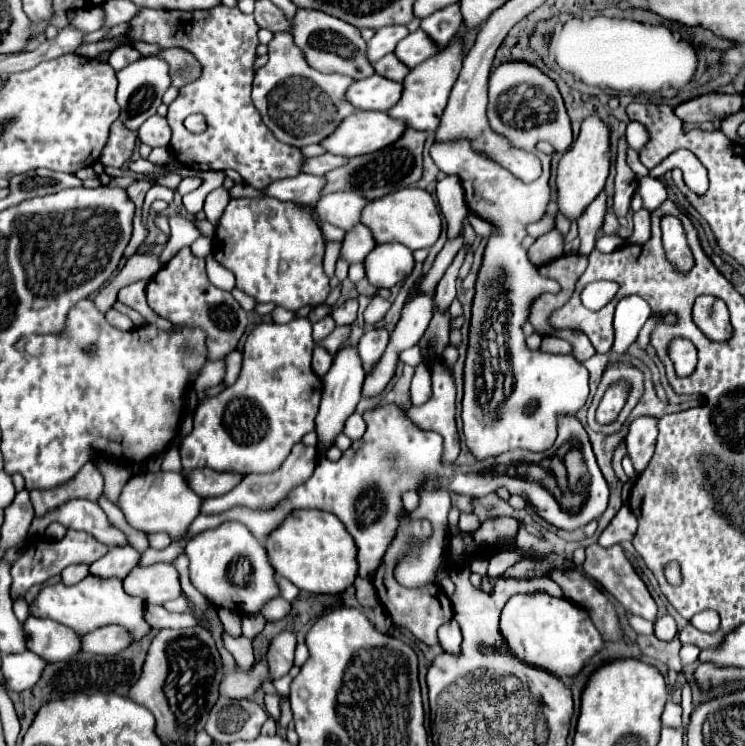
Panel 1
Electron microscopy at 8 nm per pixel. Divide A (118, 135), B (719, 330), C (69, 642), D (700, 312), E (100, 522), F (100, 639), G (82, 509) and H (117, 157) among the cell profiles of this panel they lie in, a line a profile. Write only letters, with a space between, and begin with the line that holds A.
A H
B D
C
E G
F

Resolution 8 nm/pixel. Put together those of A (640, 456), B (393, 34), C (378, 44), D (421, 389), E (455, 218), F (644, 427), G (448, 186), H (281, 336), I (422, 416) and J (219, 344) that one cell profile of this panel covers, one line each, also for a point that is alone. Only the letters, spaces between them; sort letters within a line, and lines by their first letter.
A F
B C
D
E G
H
I
J

